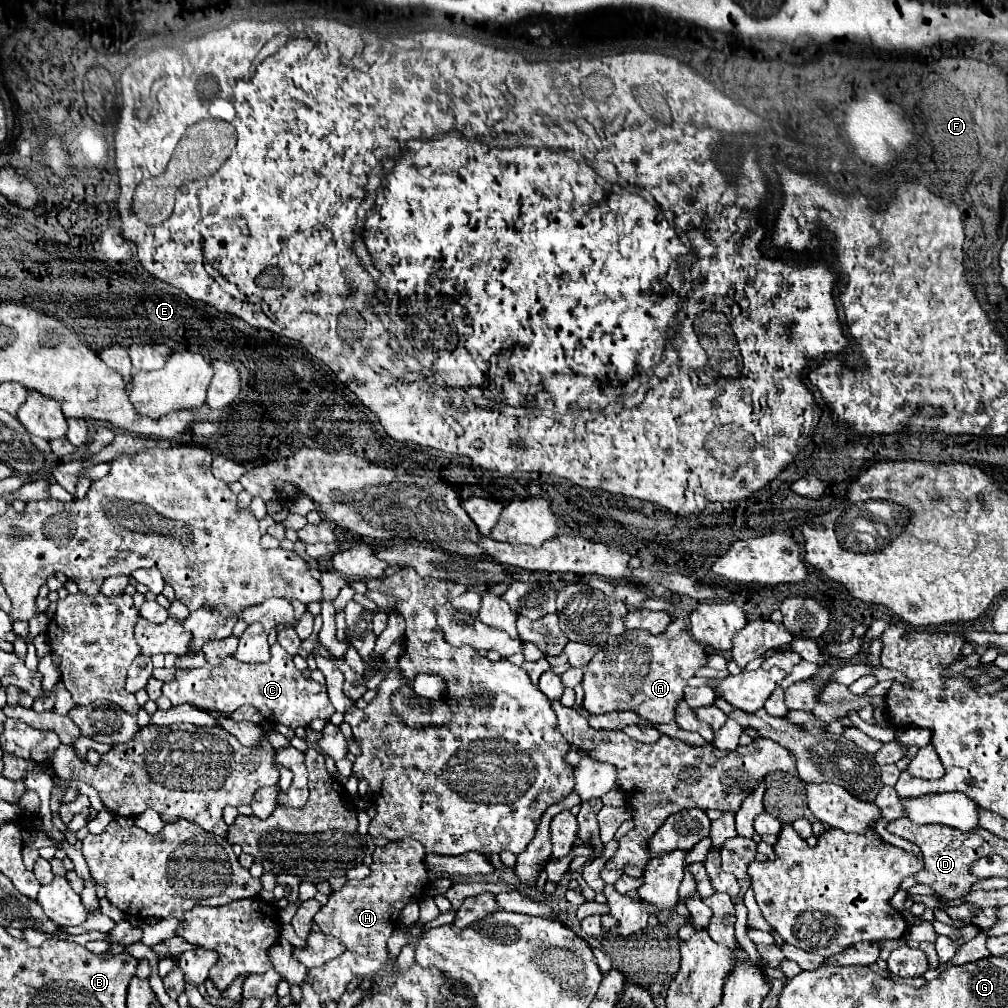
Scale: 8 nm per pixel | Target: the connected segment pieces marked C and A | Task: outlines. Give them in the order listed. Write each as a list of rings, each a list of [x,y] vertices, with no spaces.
[[[276,642],[272,646],[272,658],[266,664],[246,664],[238,662],[234,656],[226,656],[222,664],[212,666],[206,662],[202,668],[178,670],[174,680],[164,682],[162,694],[170,698],[172,704],[190,702],[200,708],[230,716],[244,704],[250,704],[262,712],[262,716],[272,724],[284,724],[292,730],[298,726],[308,726],[314,718],[330,720],[336,712],[330,704],[326,684],[306,678],[292,662],[292,656]]]
[[[672,618],[668,628],[662,634],[652,634],[644,630],[626,630],[620,636],[610,636],[606,644],[600,648],[600,652],[584,666],[584,702],[582,706],[590,714],[606,714],[610,710],[632,710],[638,716],[666,724],[676,720],[676,708],[684,700],[684,688],[688,680],[696,674],[698,668],[708,664],[708,654],[700,642],[696,642],[688,630],[686,622],[682,618]]]

